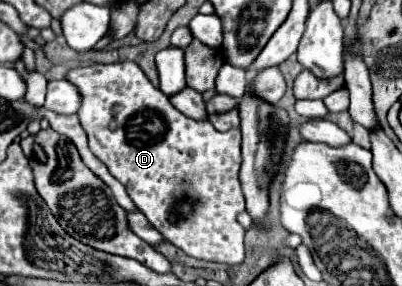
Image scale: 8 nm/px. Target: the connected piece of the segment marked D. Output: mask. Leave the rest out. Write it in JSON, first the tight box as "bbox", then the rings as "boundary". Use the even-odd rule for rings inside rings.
{"bbox":[65,60,245,264],"boundary":[[[129,60],[73,68],[67,72],[65,80],[77,86],[81,94],[77,116],[87,132],[91,152],[127,188],[133,204],[147,216],[161,236],[191,258],[219,264],[241,264],[245,258],[245,230],[237,222],[237,214],[245,210],[245,198],[239,182],[241,130],[231,128],[227,132],[219,132],[209,120],[187,118],[173,108],[169,98],[149,82],[135,62]]]}

